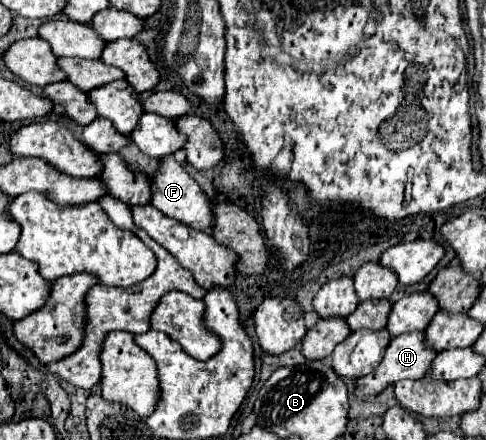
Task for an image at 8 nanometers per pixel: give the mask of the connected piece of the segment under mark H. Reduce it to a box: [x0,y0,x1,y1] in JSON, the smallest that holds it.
[355,332,437,400]

